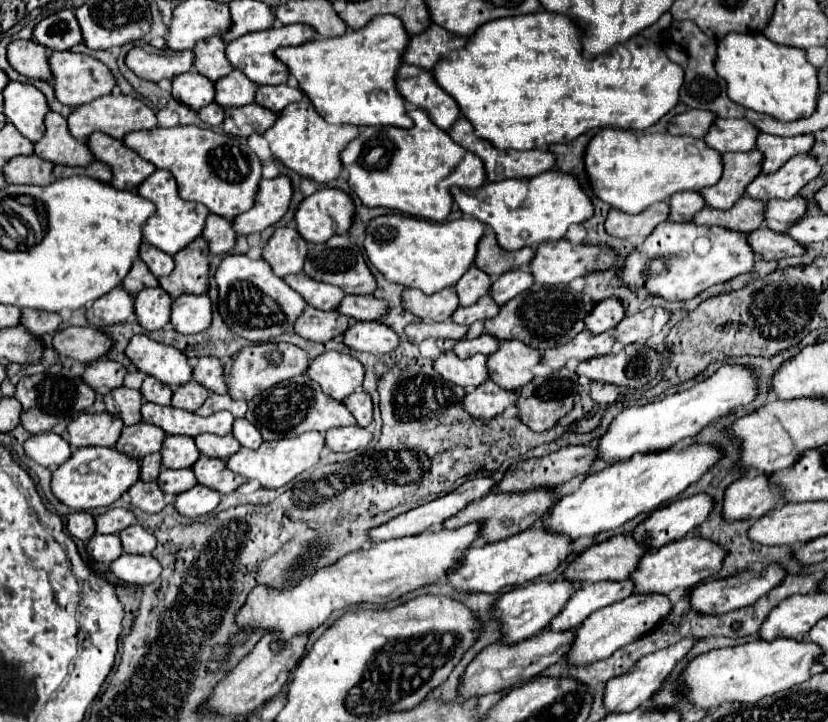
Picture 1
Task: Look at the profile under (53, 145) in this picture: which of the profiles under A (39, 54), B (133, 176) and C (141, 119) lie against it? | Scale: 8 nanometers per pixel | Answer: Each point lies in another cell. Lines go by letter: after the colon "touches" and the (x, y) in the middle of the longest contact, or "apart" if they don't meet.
A: apart
B: touches (89, 150)
C: touches (71, 134)

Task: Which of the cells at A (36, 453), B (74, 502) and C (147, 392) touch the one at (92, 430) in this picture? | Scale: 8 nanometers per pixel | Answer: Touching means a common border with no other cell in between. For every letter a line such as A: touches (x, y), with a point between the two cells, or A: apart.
A: touches (68, 442)
B: touches (94, 445)
C: apart

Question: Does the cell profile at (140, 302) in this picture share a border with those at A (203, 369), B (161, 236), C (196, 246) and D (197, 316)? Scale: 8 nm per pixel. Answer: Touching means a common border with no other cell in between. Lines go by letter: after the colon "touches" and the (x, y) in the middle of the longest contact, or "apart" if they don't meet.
A: apart
B: apart
C: touches (166, 292)
D: touches (170, 312)

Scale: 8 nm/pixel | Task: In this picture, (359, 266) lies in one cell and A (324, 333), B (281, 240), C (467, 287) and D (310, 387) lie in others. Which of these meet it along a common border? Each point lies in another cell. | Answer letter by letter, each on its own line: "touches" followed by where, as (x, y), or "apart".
A: apart
B: touches (305, 257)
C: apart
D: apart

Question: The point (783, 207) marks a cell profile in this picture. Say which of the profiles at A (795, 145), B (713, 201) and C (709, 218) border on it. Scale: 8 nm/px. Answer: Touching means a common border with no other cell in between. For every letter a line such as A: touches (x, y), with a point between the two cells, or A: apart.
A: apart
B: apart
C: touches (763, 214)

